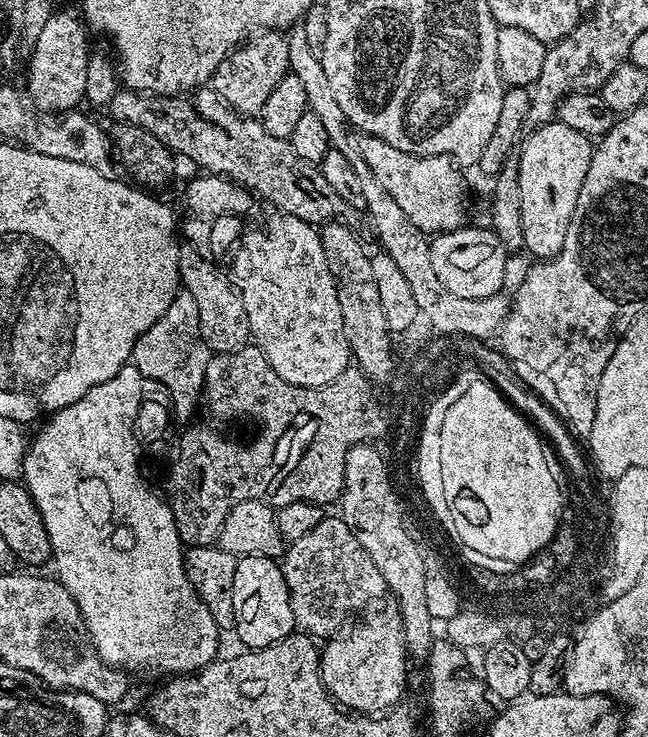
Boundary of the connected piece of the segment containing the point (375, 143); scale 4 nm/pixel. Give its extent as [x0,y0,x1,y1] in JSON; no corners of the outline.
[358,135,468,234]

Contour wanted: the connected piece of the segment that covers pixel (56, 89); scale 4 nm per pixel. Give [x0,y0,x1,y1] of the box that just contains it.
[26,11,90,114]

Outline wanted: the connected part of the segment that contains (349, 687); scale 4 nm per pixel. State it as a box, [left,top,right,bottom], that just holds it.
[320,607,408,714]

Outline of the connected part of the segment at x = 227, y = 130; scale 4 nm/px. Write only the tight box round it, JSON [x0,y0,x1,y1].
[110,86,346,226]

